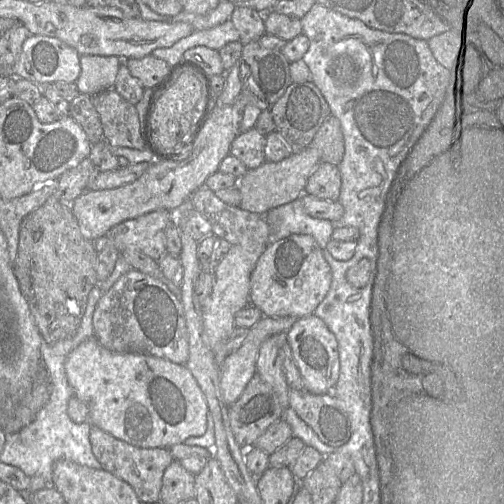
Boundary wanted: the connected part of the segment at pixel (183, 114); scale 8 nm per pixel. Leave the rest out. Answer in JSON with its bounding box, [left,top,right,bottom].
[148,67,207,153]

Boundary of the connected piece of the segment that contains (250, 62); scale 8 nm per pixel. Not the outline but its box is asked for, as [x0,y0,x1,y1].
[241,41,293,110]

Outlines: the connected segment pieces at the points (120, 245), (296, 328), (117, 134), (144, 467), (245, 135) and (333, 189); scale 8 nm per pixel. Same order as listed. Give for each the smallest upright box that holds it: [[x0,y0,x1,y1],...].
[[107,210,172,260],[286,314,340,394],[92,88,149,150],[89,425,174,503],[230,127,266,169],[305,162,342,200]]

